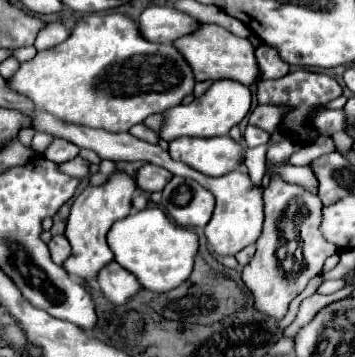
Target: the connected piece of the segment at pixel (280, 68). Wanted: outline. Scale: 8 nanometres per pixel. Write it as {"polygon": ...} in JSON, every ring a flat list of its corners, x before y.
{"polygon":[[265,42,257,46,257,62,261,68,261,78,281,78,291,70,291,66,281,60,279,52]]}

